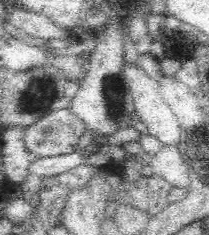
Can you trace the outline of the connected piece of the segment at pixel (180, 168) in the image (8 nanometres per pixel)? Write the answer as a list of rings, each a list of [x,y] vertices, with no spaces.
[[[152,147],[145,158],[156,176],[165,179],[171,187],[185,188],[189,183],[190,171],[176,147]]]

